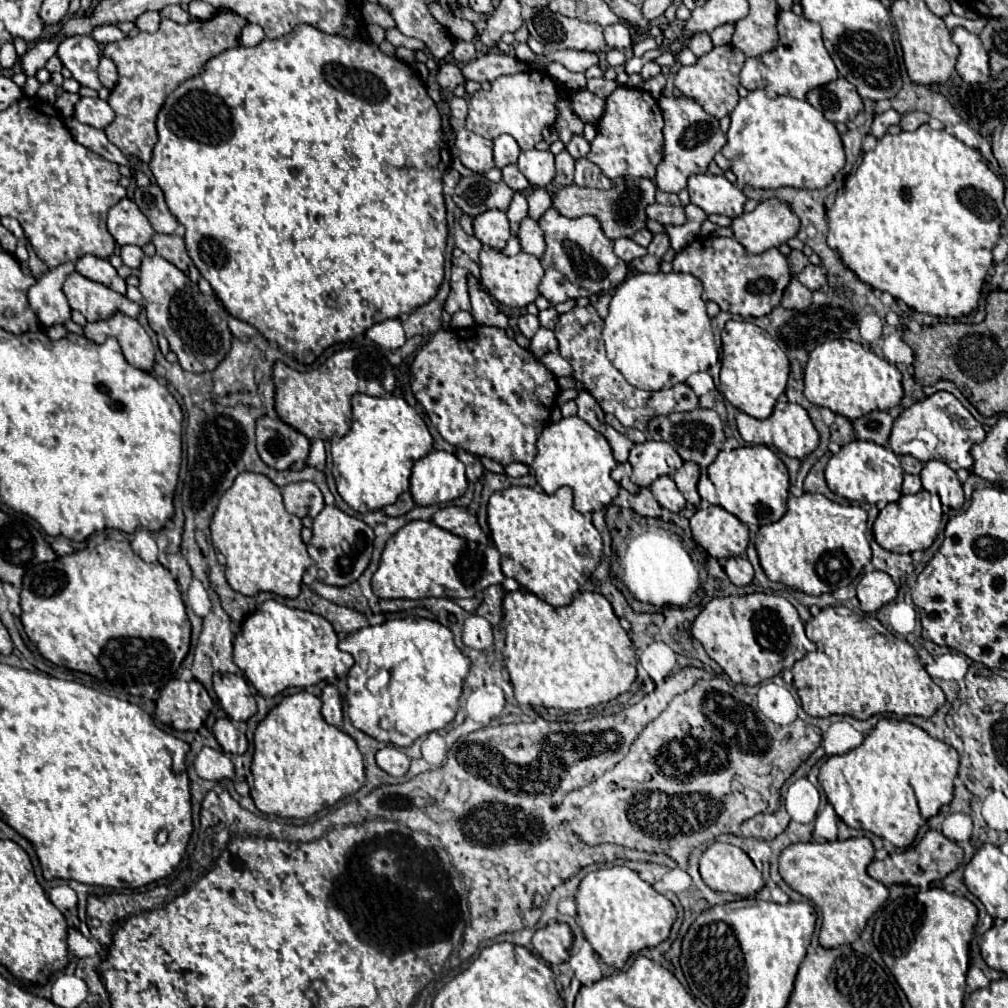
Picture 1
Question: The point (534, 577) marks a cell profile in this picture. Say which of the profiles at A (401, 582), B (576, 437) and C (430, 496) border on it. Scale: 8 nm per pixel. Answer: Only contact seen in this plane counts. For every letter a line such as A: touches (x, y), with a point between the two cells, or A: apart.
A: touches (499, 563)
B: touches (572, 497)
C: apart

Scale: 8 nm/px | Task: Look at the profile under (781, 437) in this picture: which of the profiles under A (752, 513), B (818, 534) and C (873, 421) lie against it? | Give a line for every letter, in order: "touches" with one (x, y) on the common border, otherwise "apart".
A: touches (762, 444)
B: apart
C: apart

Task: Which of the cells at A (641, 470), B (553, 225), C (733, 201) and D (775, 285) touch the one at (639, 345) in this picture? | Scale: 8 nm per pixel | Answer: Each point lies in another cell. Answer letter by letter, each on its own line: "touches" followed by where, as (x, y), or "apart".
A: apart
B: touches (620, 283)
C: apart
D: touches (694, 278)

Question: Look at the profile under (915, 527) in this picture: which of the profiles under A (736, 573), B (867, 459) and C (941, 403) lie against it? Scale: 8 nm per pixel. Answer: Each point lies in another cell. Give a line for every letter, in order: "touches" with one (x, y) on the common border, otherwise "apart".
A: apart
B: touches (892, 501)
C: apart

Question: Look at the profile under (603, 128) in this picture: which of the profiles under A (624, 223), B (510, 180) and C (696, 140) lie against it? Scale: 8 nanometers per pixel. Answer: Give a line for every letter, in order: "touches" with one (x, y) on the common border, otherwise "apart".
A: touches (635, 177)
B: apart
C: touches (662, 140)

